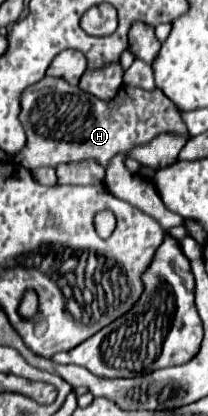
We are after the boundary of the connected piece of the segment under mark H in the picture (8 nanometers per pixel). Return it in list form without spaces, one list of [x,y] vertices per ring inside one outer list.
[[[44,77],[40,83],[24,91],[20,121],[24,123],[28,143],[24,151],[16,155],[16,163],[28,169],[58,167],[62,163],[80,163],[90,159],[108,167],[114,155],[128,153],[138,145],[148,145],[162,133],[188,135],[180,111],[160,89],[146,91],[122,85],[116,99],[102,101],[60,77]]]

